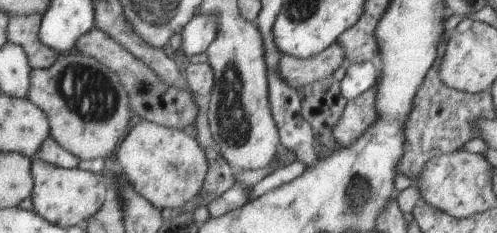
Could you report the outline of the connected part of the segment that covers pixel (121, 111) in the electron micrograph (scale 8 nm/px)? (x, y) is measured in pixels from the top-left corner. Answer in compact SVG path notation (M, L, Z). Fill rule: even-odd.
M76 51L64 53L60 54L50 68L33 68L31 77L32 90L28 97L47 113L50 119L51 137L54 137L68 152L75 154L79 160L95 160L110 156L110 152L126 136L126 128L130 122L129 94L120 82L119 75L99 60Z

